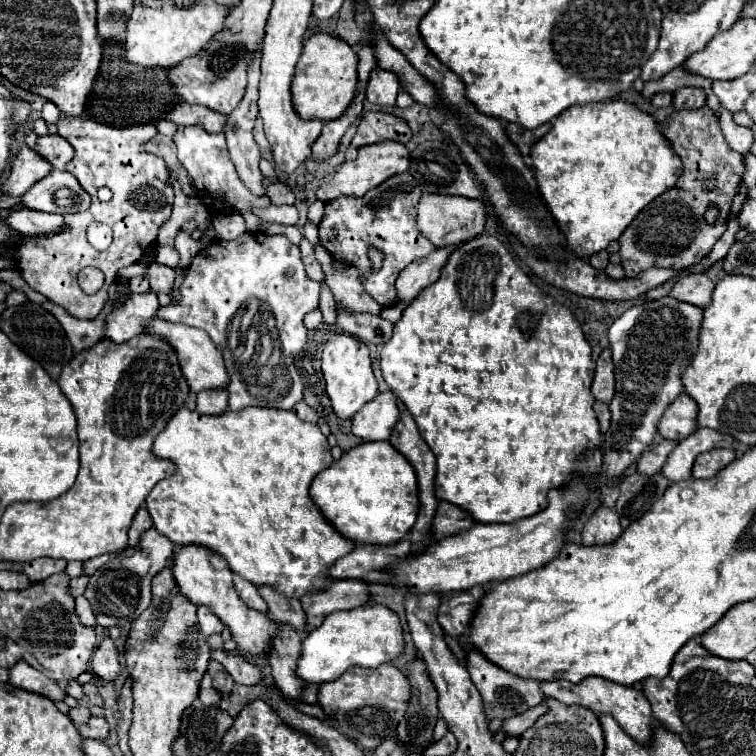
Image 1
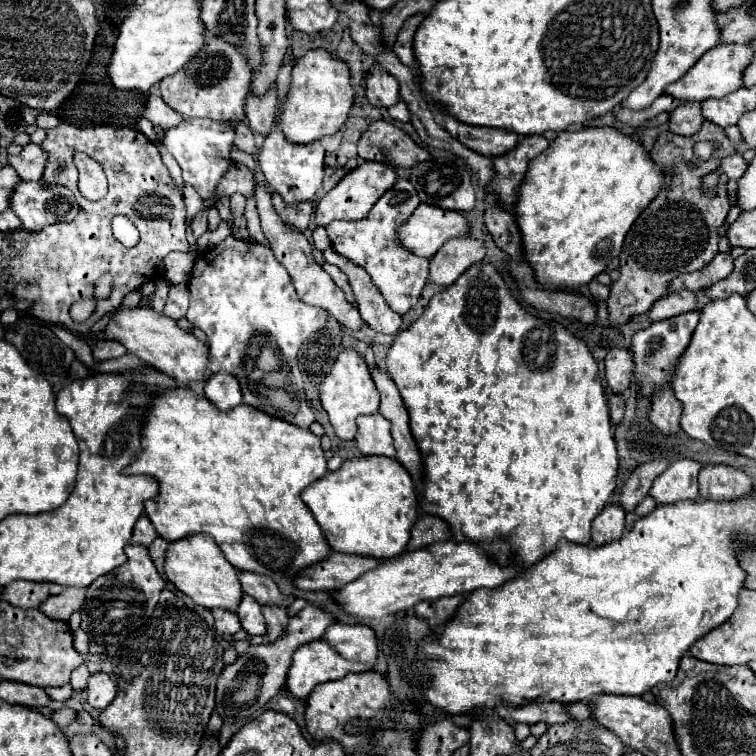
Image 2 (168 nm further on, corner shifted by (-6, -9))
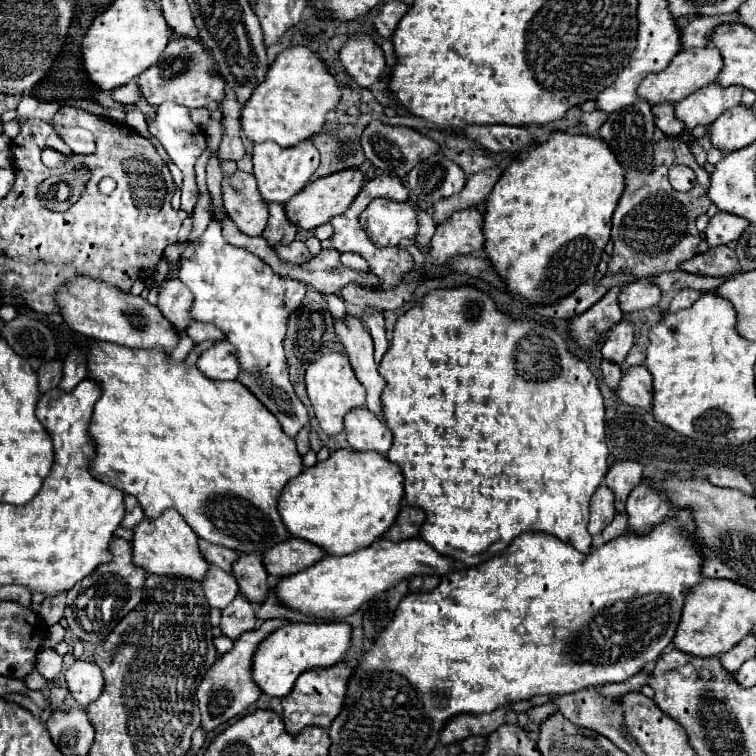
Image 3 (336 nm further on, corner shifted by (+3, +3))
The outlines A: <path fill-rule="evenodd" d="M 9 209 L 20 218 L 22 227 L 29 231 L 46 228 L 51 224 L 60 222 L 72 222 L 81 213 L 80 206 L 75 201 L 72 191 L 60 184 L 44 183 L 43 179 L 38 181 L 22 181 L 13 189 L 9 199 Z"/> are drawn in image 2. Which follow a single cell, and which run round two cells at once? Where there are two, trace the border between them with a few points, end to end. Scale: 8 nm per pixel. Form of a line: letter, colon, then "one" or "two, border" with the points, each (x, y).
A: one

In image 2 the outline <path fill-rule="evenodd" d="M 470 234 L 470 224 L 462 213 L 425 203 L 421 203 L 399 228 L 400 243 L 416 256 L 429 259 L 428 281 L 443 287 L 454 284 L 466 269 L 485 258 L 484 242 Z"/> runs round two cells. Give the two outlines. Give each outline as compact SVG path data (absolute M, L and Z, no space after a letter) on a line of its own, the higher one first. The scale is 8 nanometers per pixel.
M421 203L399 228L399 240L409 252L430 259L452 238L470 235L470 224L458 211Z
M468 236L447 240L429 259L428 281L438 286L450 286L470 266L481 263L485 254L486 248L481 239Z

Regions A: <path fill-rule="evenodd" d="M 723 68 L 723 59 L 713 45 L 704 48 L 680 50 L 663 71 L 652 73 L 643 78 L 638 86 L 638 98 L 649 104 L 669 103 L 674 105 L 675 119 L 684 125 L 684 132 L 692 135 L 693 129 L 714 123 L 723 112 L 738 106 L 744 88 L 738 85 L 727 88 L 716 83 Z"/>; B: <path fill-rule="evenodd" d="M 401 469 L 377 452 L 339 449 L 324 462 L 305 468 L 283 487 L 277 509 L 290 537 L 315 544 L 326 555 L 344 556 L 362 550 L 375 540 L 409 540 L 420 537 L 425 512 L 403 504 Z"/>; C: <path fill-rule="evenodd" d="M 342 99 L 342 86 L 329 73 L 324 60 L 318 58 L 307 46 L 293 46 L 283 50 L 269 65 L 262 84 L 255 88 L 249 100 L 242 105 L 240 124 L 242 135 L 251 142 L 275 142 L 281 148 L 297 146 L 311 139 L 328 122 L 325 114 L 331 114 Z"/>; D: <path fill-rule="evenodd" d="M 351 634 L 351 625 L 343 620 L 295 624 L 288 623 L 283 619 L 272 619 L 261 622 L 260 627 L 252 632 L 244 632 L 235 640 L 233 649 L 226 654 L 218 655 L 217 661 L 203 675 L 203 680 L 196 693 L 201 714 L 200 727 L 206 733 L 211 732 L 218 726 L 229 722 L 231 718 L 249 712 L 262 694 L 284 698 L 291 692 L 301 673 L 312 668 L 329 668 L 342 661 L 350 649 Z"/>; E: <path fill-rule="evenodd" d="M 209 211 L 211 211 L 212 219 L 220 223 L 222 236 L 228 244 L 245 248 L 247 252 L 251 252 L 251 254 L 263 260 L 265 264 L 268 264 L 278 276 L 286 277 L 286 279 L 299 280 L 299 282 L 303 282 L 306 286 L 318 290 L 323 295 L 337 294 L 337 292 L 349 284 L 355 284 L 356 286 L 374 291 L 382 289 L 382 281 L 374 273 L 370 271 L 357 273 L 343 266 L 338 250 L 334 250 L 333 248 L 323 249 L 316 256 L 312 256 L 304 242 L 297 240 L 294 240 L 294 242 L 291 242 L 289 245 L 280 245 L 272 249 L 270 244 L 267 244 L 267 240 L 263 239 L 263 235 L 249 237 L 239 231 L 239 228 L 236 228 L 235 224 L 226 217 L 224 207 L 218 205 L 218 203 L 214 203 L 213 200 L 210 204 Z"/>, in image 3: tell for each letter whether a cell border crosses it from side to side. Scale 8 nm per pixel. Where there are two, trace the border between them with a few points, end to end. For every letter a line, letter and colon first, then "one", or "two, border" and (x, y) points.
A: two, border (715, 83), (713, 82), (701, 87), (673, 104)
B: two, border (402, 503), (394, 521), (382, 534), (382, 538)
C: one
D: two, border (288, 623), (277, 627), (267, 635), (258, 644), (252, 655), (250, 678), (262, 693)
E: two, border (275, 249), (274, 251), (282, 259), (295, 263), (306, 262), (312, 256)

